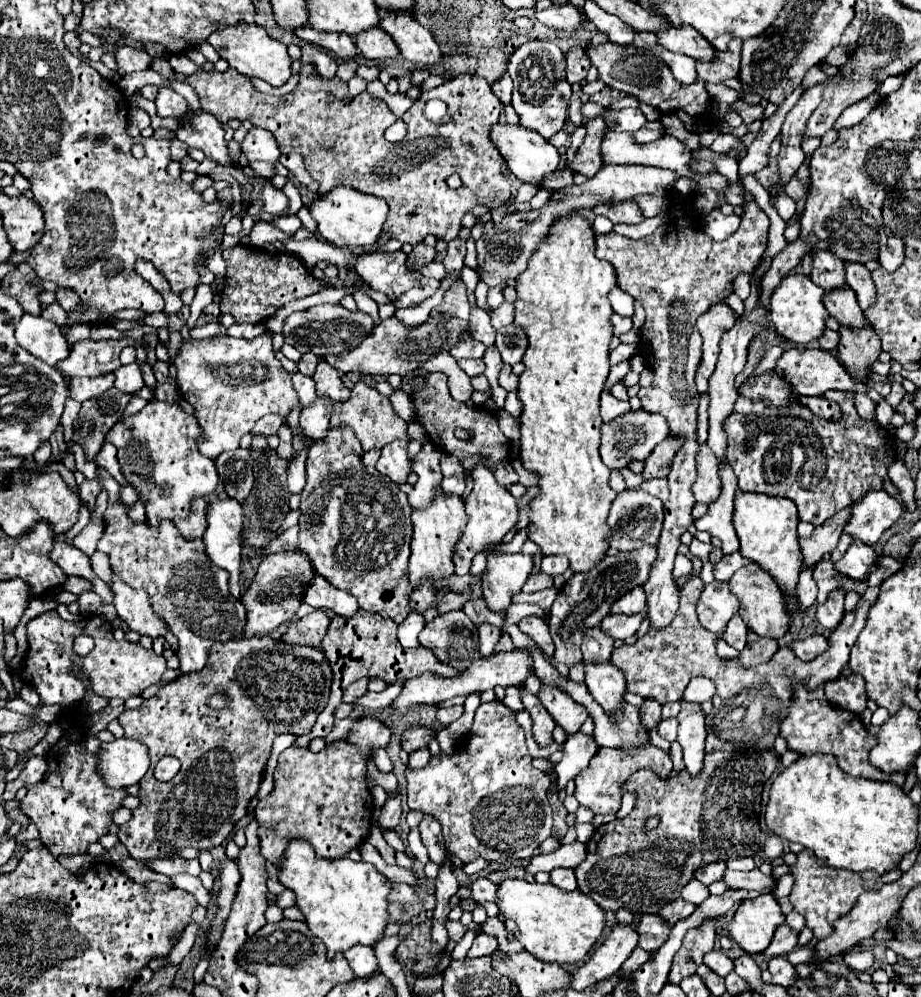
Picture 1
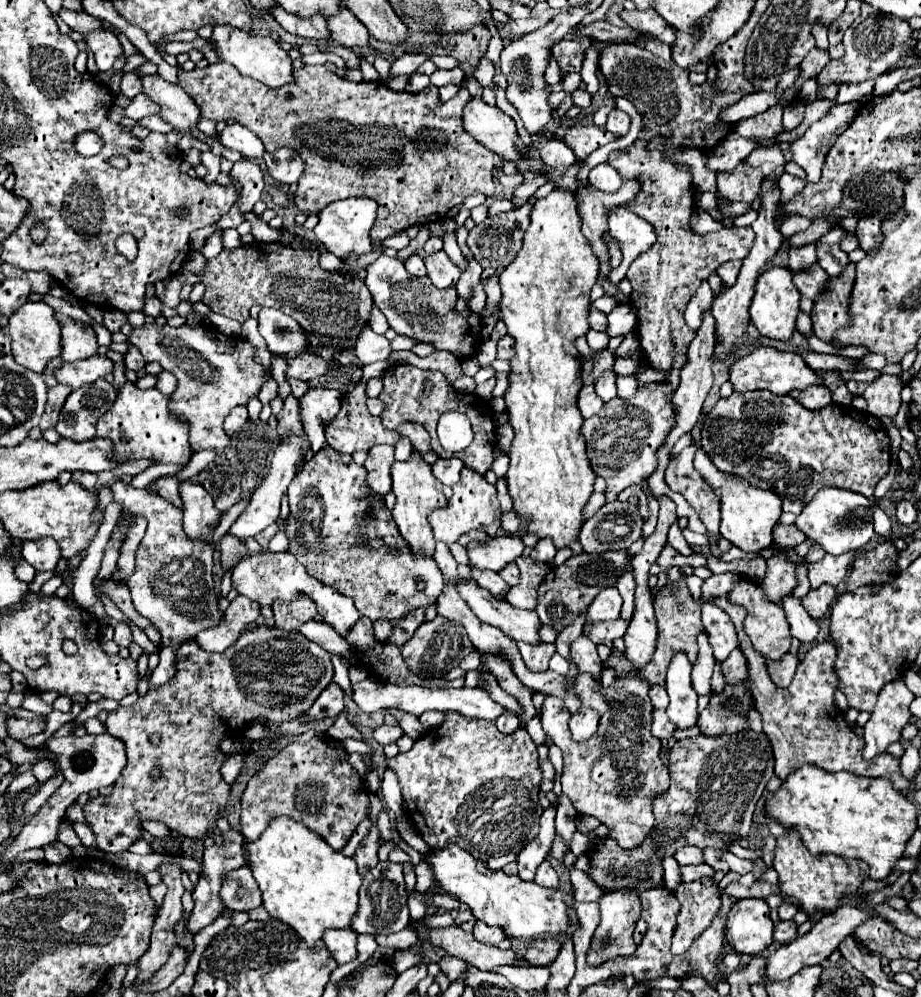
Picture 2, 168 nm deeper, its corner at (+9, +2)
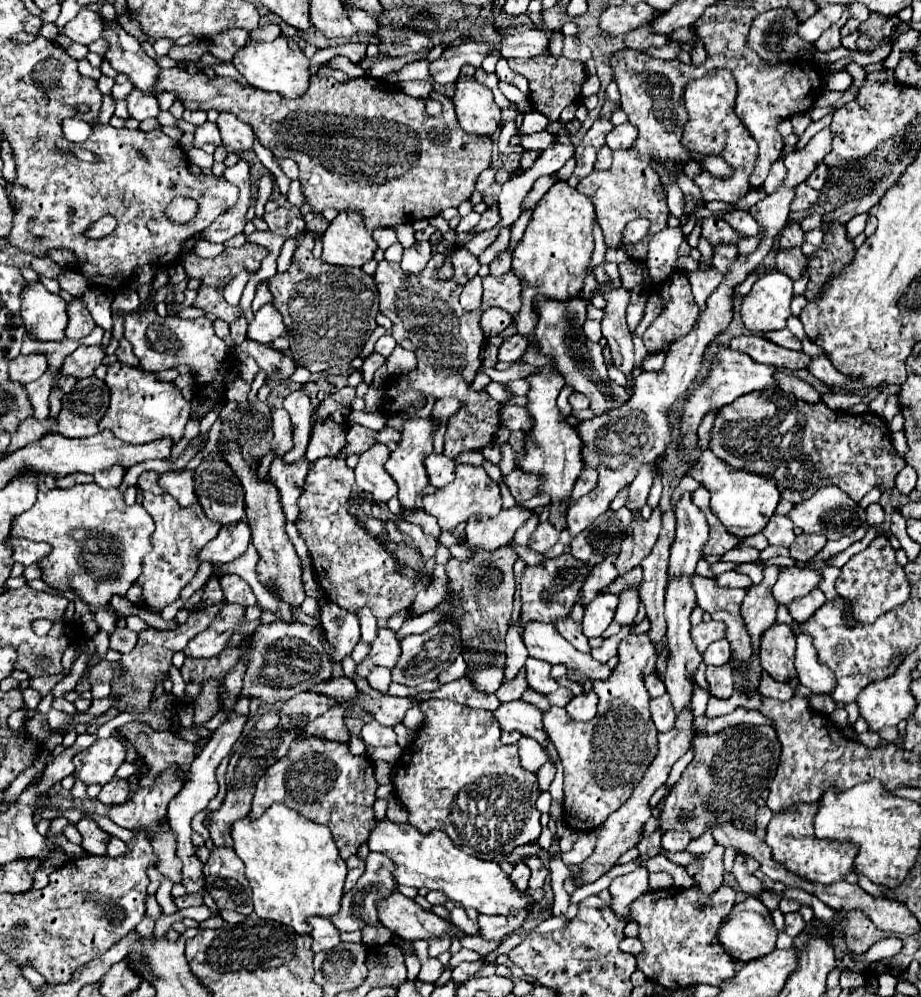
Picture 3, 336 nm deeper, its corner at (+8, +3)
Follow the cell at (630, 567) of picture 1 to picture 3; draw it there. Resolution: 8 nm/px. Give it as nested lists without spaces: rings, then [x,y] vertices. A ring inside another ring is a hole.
[[[562,554],[558,558],[546,560],[540,566],[526,566],[526,572],[520,582],[522,622],[532,622],[534,618],[540,622],[556,622],[558,618],[566,618],[572,612],[578,592],[586,582],[588,574],[592,572],[592,568],[594,566],[580,562],[570,554]]]

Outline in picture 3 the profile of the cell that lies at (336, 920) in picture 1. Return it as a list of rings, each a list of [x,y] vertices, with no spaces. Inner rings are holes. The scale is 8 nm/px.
[[[274,804],[256,820],[238,820],[232,828],[232,840],[234,852],[246,864],[254,912],[260,918],[292,926],[298,934],[310,934],[312,926],[314,952],[330,952],[342,942],[340,930],[326,918],[332,918],[340,912],[346,862],[342,860],[326,826],[306,820],[288,806]]]

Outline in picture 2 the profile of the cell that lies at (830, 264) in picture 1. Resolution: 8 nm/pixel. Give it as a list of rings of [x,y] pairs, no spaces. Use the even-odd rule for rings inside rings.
[[[807,243],[805,247],[789,247],[789,269],[791,271],[803,271],[817,263],[815,257],[815,243]]]

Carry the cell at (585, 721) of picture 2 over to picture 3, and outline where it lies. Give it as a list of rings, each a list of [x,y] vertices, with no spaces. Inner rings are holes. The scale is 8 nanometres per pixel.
[[[584,692],[580,696],[574,696],[570,704],[566,706],[570,718],[580,720],[580,722],[590,722],[596,716],[596,694],[594,692]]]

